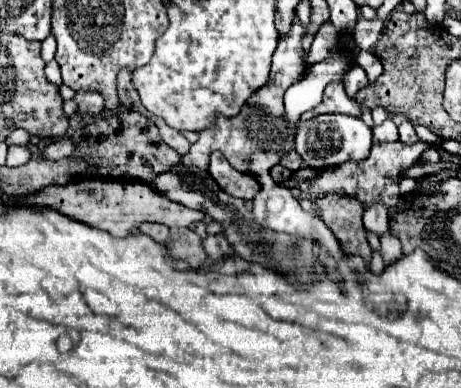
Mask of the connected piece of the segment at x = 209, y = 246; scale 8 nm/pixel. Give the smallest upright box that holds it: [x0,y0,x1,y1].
[204,234,234,262]

